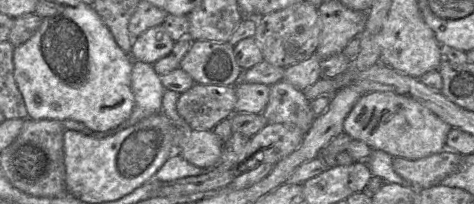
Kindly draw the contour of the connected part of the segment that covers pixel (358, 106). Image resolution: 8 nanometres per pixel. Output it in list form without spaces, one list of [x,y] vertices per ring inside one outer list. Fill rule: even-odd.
[[[384,91],[363,94],[344,120],[344,132],[350,135],[353,140],[365,142],[373,150],[384,151],[392,157],[411,160],[425,158],[442,151],[445,148],[446,138],[451,128],[449,124],[414,99]]]

